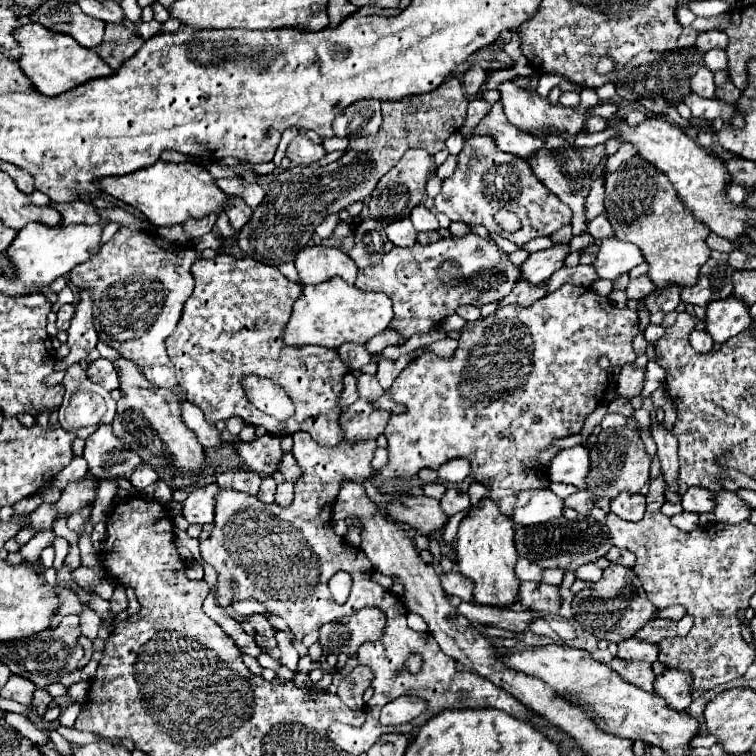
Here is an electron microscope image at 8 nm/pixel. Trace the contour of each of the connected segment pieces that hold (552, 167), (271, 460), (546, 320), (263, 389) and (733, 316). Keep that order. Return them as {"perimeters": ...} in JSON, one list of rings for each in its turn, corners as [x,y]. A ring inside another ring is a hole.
{"perimeters":[[[[549,136],[545,140],[545,150],[541,150],[541,154],[535,154],[533,158],[529,158],[533,172],[537,174],[537,178],[541,182],[545,182],[545,186],[549,190],[553,190],[553,194],[557,194],[571,210],[573,210],[573,234],[583,234],[587,220],[583,214],[583,202],[591,190],[591,174],[597,168],[597,162],[605,156],[605,146],[599,144],[595,148],[577,148],[573,146],[573,142],[563,140],[561,136]]],[[[265,434],[253,442],[233,442],[233,448],[249,470],[265,472],[267,476],[277,470],[277,462],[283,456],[279,438],[273,434]]],[[[563,284],[559,290],[543,296],[541,300],[533,302],[527,308],[521,306],[505,306],[499,308],[495,314],[487,316],[487,318],[479,318],[475,322],[467,322],[467,326],[461,330],[461,338],[459,338],[459,348],[455,352],[455,356],[451,360],[439,358],[437,354],[429,352],[423,354],[415,360],[409,362],[409,366],[395,378],[393,386],[389,388],[389,394],[393,398],[393,402],[399,402],[405,406],[405,412],[401,414],[391,414],[389,424],[385,426],[385,438],[389,442],[389,462],[383,470],[379,470],[377,474],[377,486],[381,486],[381,482],[385,480],[393,480],[397,476],[415,476],[421,468],[439,468],[443,462],[451,460],[451,458],[467,458],[471,462],[471,474],[477,476],[479,482],[489,484],[491,486],[491,494],[489,498],[499,506],[499,510],[507,516],[511,516],[513,512],[513,498],[517,496],[517,492],[527,490],[527,488],[547,488],[547,480],[545,476],[541,476],[543,468],[537,462],[537,454],[541,450],[547,450],[549,444],[555,438],[565,438],[565,436],[573,436],[579,434],[579,430],[583,428],[585,418],[599,406],[601,398],[605,396],[607,384],[609,384],[609,372],[597,366],[597,358],[599,356],[607,356],[611,360],[611,366],[625,366],[629,362],[633,362],[637,356],[633,352],[633,338],[637,334],[637,330],[633,328],[633,324],[637,322],[637,312],[629,310],[629,308],[617,308],[611,304],[609,298],[597,296],[591,288],[585,286],[577,286],[577,284]]],[[[247,376],[243,380],[247,398],[265,414],[275,416],[279,420],[287,420],[295,410],[291,398],[285,394],[283,388],[273,384],[271,380],[257,378],[257,376]]],[[[733,296],[725,300],[713,300],[705,310],[705,330],[711,334],[713,342],[725,342],[731,336],[747,330],[751,324],[749,308]]]]}

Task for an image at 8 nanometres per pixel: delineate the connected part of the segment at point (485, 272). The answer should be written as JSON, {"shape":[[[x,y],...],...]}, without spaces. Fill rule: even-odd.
{"shape":[[[467,234],[463,238],[441,238],[439,242],[421,246],[415,242],[415,246],[407,248],[393,248],[377,266],[369,266],[365,270],[359,270],[355,286],[365,290],[365,292],[383,292],[393,300],[393,320],[389,324],[391,330],[399,332],[405,340],[411,338],[413,334],[425,334],[433,328],[437,328],[447,316],[451,316],[459,306],[463,304],[473,304],[477,308],[489,304],[489,302],[499,302],[503,296],[511,292],[515,286],[519,266],[513,266],[509,262],[509,256],[497,248],[493,240],[483,240],[475,234]]]}

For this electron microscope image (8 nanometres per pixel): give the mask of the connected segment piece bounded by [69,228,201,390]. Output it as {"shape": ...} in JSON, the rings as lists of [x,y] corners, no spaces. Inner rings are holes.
{"shape":[[[119,228],[89,262],[81,262],[69,272],[73,286],[93,294],[93,322],[99,338],[125,360],[135,362],[151,384],[163,384],[169,390],[177,388],[177,380],[175,366],[165,352],[165,338],[175,330],[181,306],[193,292],[191,264],[199,256],[201,252],[193,246],[169,242],[159,234]],[[119,336],[135,338],[119,340]]]}

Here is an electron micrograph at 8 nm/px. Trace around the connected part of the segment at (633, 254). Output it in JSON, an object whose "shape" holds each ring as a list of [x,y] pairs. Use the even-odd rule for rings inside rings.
{"shape":[[[605,238],[599,242],[599,252],[595,254],[593,268],[601,280],[615,282],[621,274],[641,264],[641,252],[633,244],[617,242],[615,238]]]}

